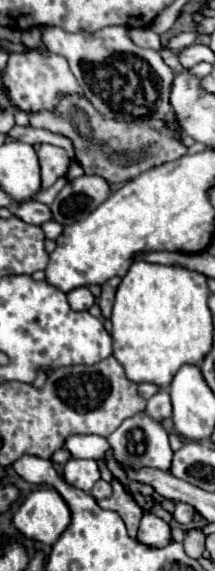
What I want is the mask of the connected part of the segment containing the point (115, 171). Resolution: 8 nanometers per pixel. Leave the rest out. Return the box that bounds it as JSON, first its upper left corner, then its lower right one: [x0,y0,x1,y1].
[29,93,187,183]

